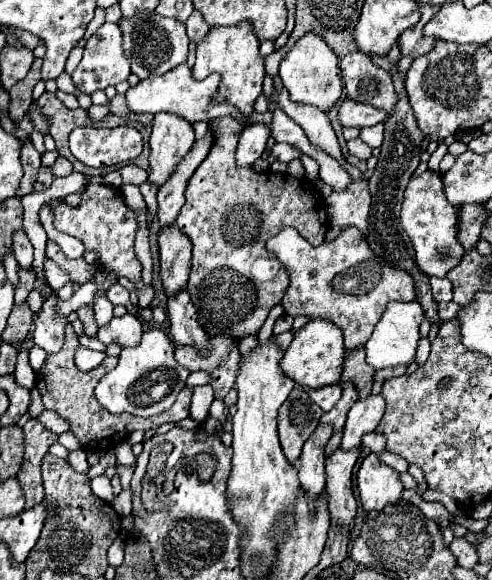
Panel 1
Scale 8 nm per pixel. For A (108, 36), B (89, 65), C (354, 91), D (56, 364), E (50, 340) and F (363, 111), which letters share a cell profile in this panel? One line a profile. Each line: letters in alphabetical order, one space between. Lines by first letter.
A B
C
D
E
F

